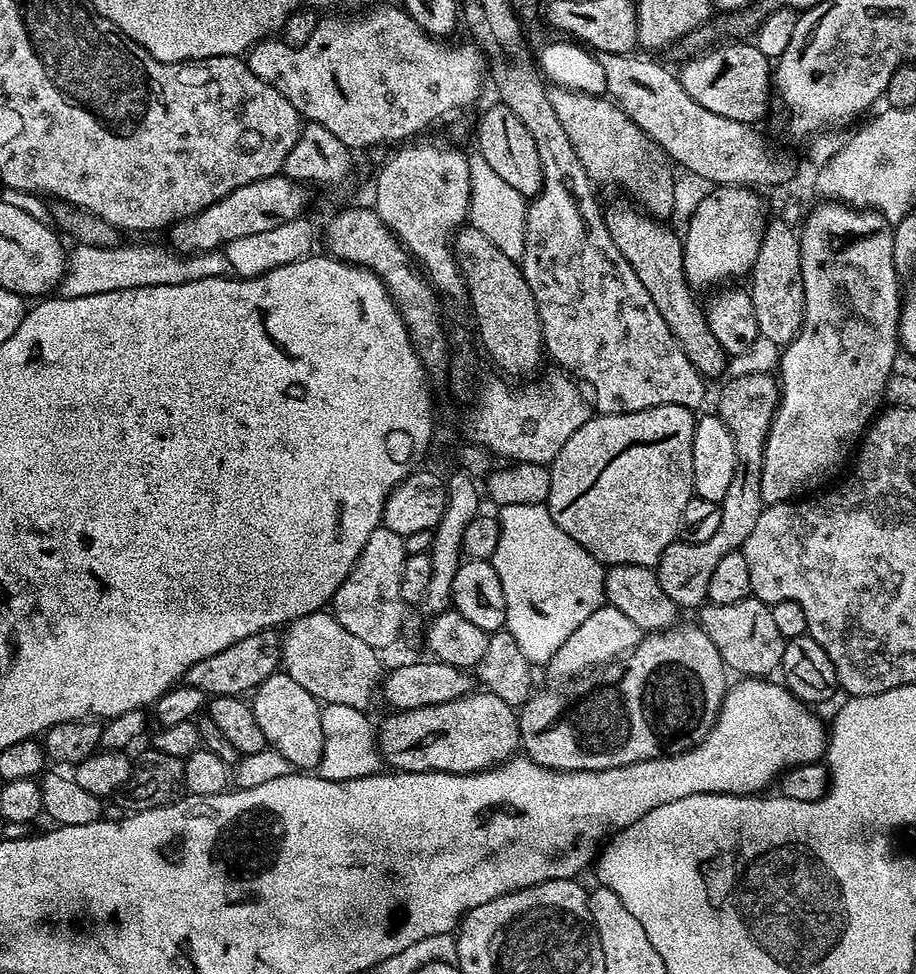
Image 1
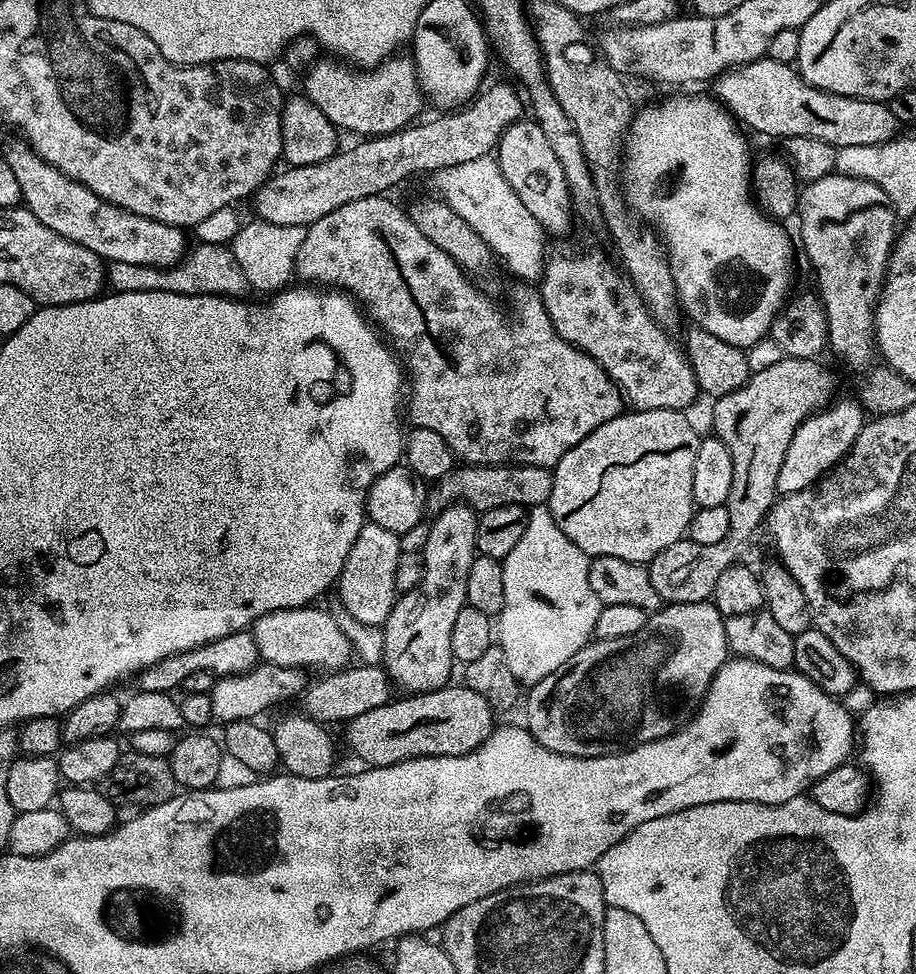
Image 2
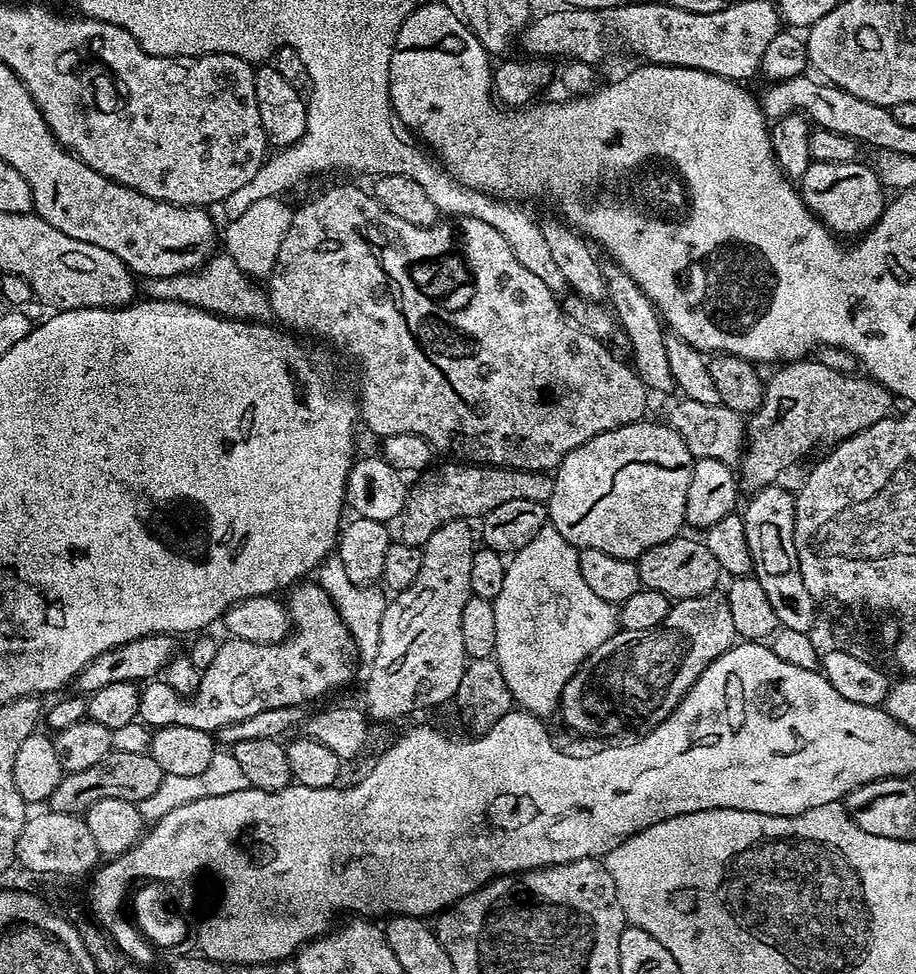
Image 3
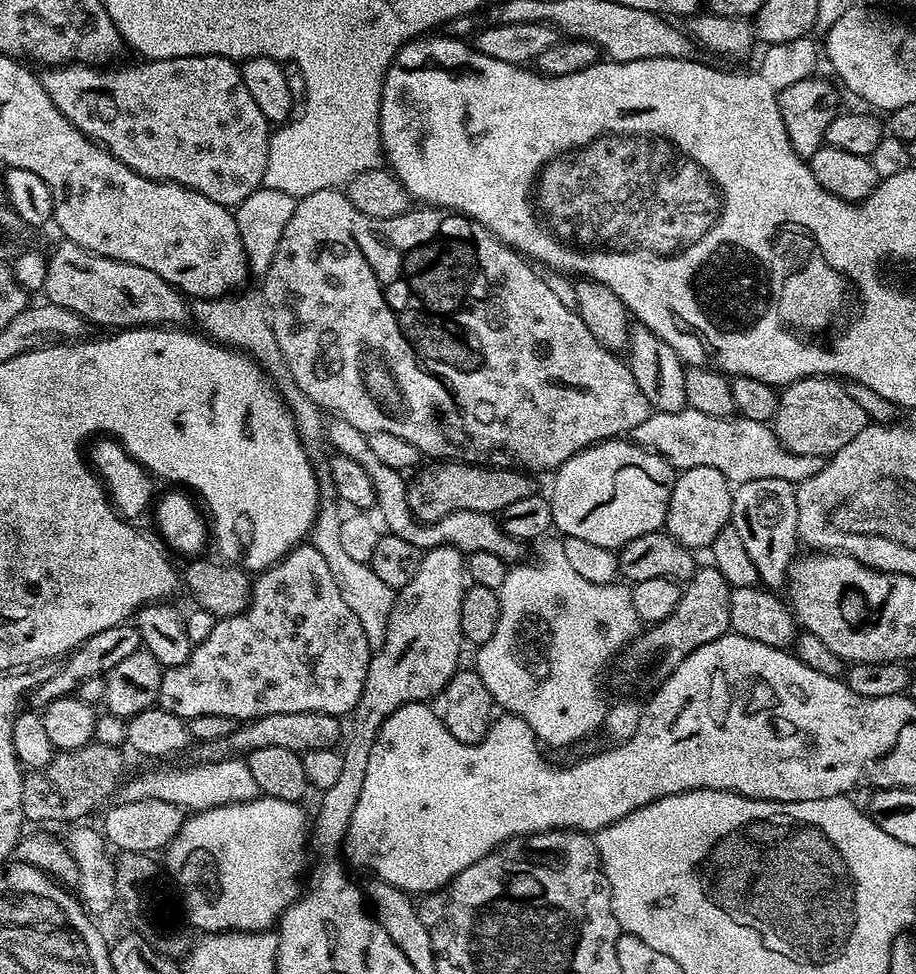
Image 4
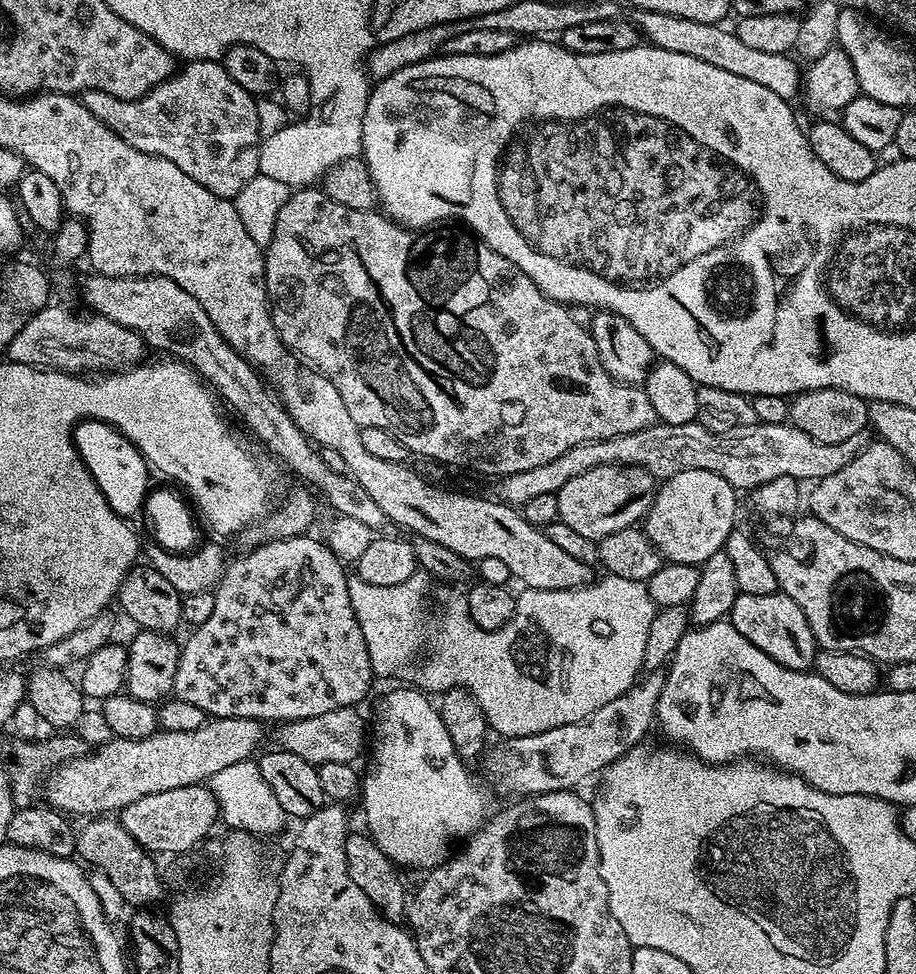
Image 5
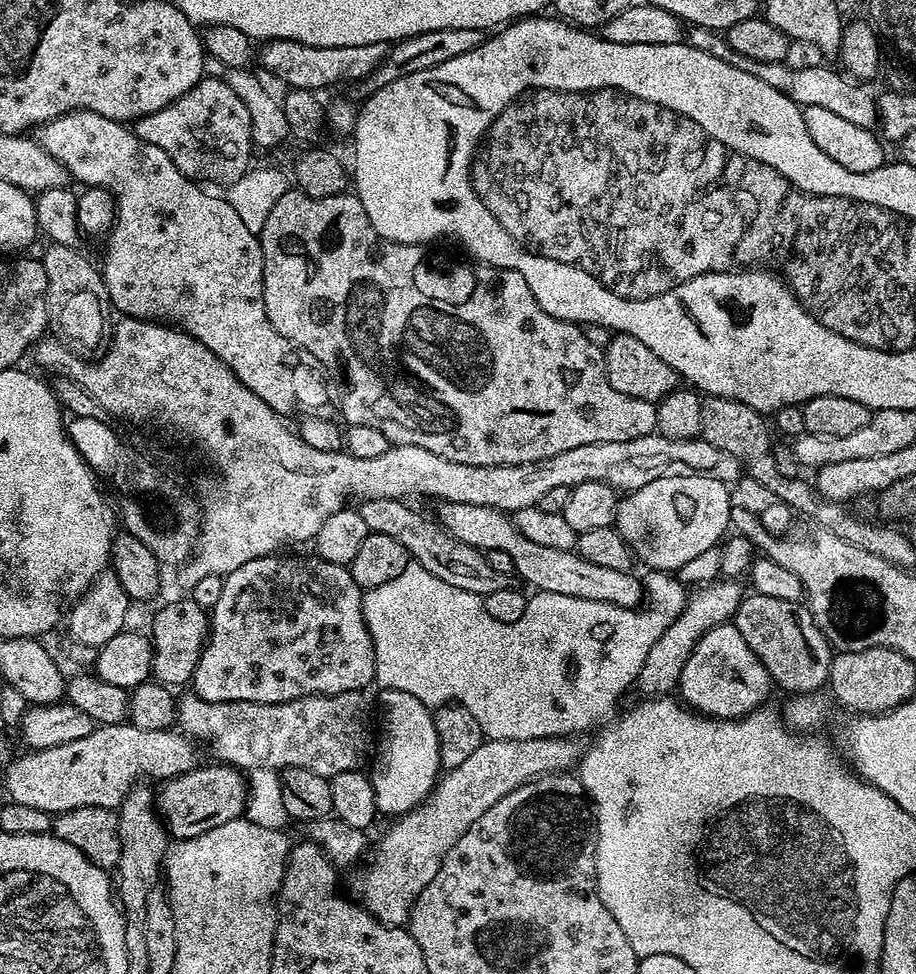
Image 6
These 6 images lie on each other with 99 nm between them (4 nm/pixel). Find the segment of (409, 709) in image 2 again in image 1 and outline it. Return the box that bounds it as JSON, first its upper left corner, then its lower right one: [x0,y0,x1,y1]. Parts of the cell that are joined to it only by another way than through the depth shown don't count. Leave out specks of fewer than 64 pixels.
[376,690,520,774]

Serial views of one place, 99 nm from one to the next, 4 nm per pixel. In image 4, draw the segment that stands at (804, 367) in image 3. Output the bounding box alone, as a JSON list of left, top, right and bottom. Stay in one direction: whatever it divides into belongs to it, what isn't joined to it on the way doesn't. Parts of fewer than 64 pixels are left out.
[770,376,869,458]

